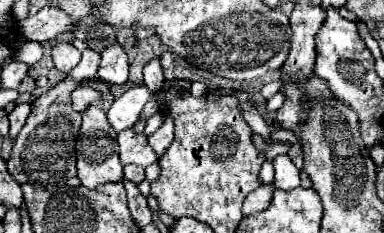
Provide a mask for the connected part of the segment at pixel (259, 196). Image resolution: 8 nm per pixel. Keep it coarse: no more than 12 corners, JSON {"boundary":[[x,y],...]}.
{"boundary":[[274,184],[254,190],[242,214],[262,212],[270,206]]}

